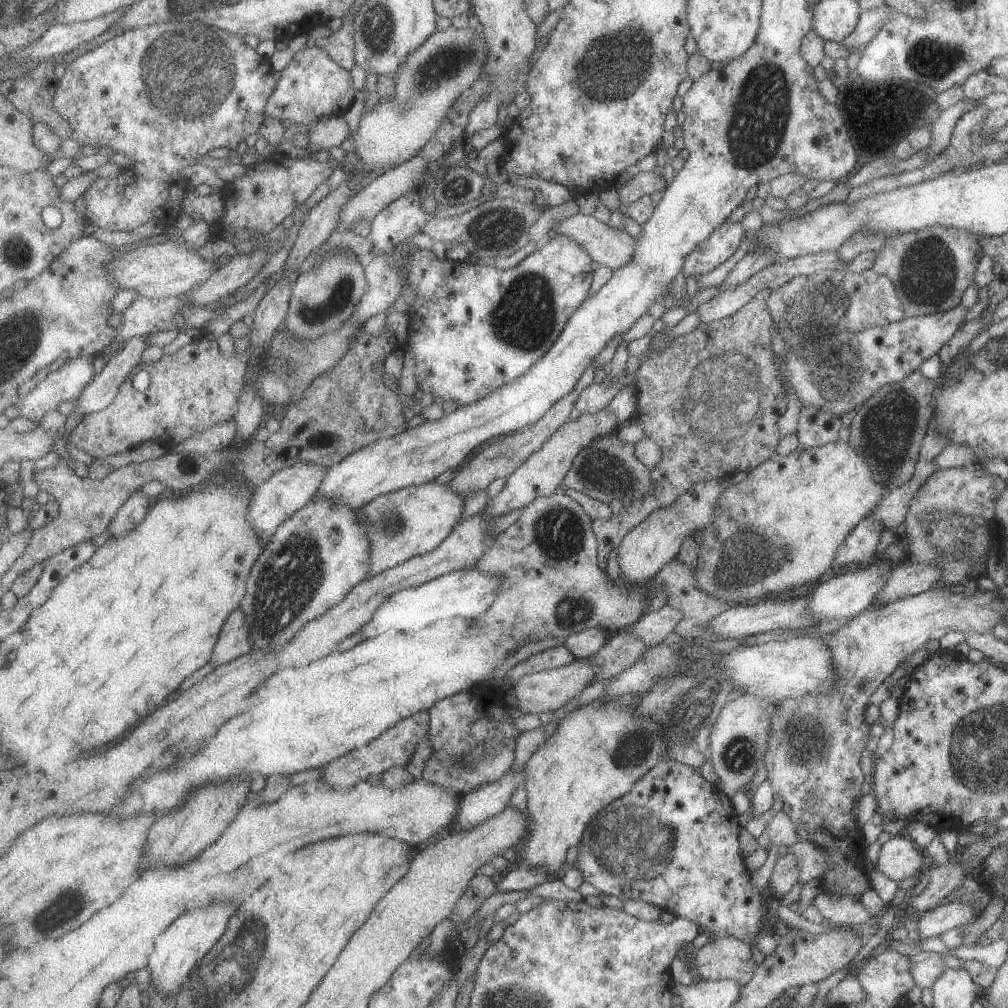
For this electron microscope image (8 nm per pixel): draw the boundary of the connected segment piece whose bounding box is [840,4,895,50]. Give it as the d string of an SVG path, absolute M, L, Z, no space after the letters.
M885 4L874 10L861 11L855 29L845 36L840 44L849 50L865 47L877 35L893 11L893 8Z

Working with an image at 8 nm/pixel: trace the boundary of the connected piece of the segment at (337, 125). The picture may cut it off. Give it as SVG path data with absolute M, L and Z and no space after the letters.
M343 115L325 116L313 124L307 134L309 143L319 151L341 146L345 140L351 139L351 128Z

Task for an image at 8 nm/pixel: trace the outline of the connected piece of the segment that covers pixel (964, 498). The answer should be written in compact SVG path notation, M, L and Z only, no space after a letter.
M980 466L935 470L913 494L900 528L908 539L911 561L921 565L934 562L940 569L941 583L948 589L974 584L971 562L984 559L987 554L988 525L994 517L995 500L1006 486L999 476L989 474Z

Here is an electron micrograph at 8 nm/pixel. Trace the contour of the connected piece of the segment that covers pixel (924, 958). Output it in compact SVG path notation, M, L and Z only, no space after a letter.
M932 951L917 952L908 962L911 979L919 989L930 988L946 968L941 956Z

